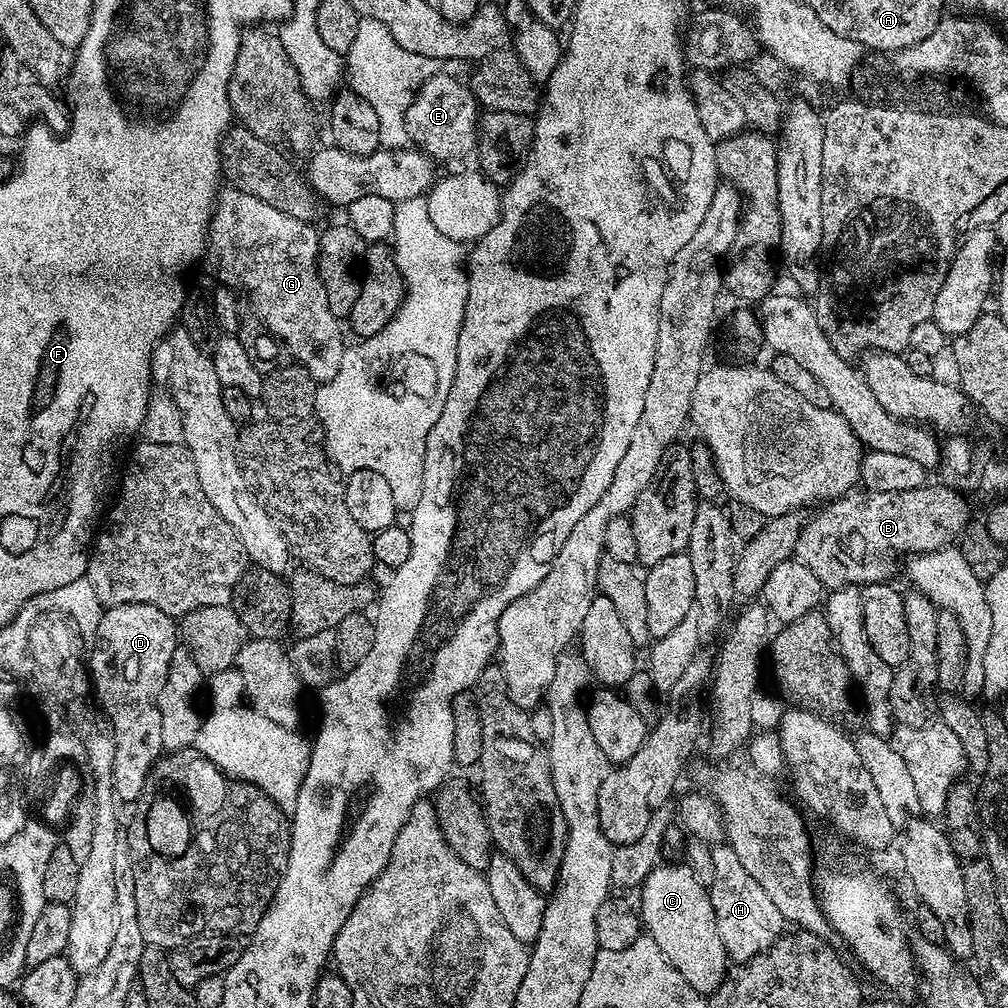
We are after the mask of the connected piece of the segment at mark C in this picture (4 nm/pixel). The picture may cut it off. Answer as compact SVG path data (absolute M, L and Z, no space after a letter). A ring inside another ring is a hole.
M661 863L639 885L640 904L638 915L642 928L647 935L658 942L658 950L666 954L666 958L694 986L694 990L711 994L723 982L730 967L726 950L722 946L722 938L718 938L718 926L714 918L714 906L709 889L694 878L687 863Z

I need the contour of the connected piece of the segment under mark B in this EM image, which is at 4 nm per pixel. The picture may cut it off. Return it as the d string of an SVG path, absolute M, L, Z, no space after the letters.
M943 486L894 494L853 490L821 507L821 512L805 523L796 543L795 559L814 570L828 590L887 581L892 572L888 565L891 560L936 552L959 537L970 522L966 496L963 491Z

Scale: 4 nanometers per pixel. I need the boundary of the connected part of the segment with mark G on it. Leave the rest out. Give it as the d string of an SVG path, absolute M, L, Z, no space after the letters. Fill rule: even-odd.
M228 186L217 195L212 210L206 261L216 275L215 283L240 294L245 292L247 303L284 343L289 357L306 369L313 380L323 382L338 374L346 341L341 321L330 314L330 302L326 302L326 290L320 281L320 232L316 226L290 218L290 214L266 206L262 198Z

